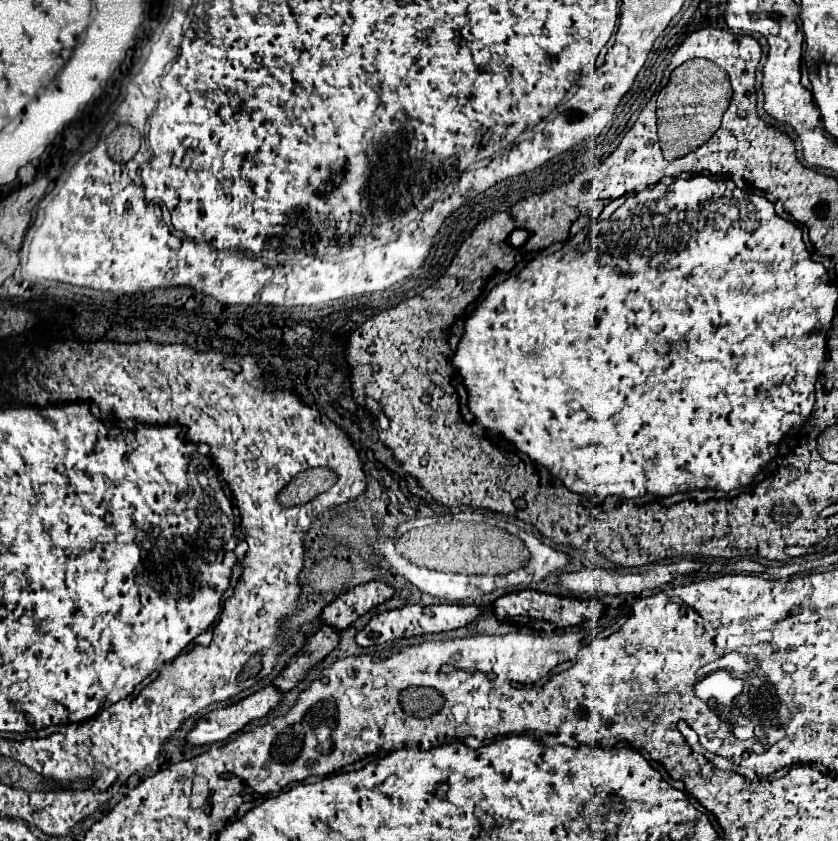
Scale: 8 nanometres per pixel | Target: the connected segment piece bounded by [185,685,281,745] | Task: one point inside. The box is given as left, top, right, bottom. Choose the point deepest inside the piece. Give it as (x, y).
(220, 723)

